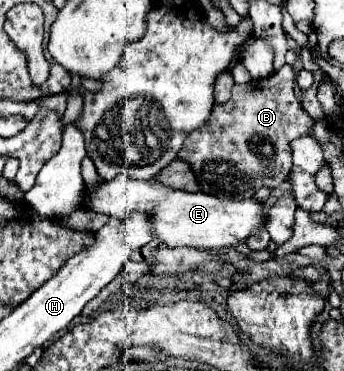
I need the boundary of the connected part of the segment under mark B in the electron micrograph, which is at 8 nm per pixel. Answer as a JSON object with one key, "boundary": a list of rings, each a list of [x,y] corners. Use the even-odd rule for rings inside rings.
{"boundary":[[[285,65],[277,73],[267,79],[255,79],[243,85],[233,85],[233,95],[225,105],[215,105],[211,117],[203,123],[203,127],[191,131],[187,135],[183,149],[179,151],[179,159],[187,161],[195,173],[195,179],[201,191],[211,195],[219,195],[219,199],[249,199],[261,187],[277,187],[289,177],[291,169],[291,139],[311,133],[313,119],[301,109],[297,97],[293,93],[295,71],[291,65]]]}

